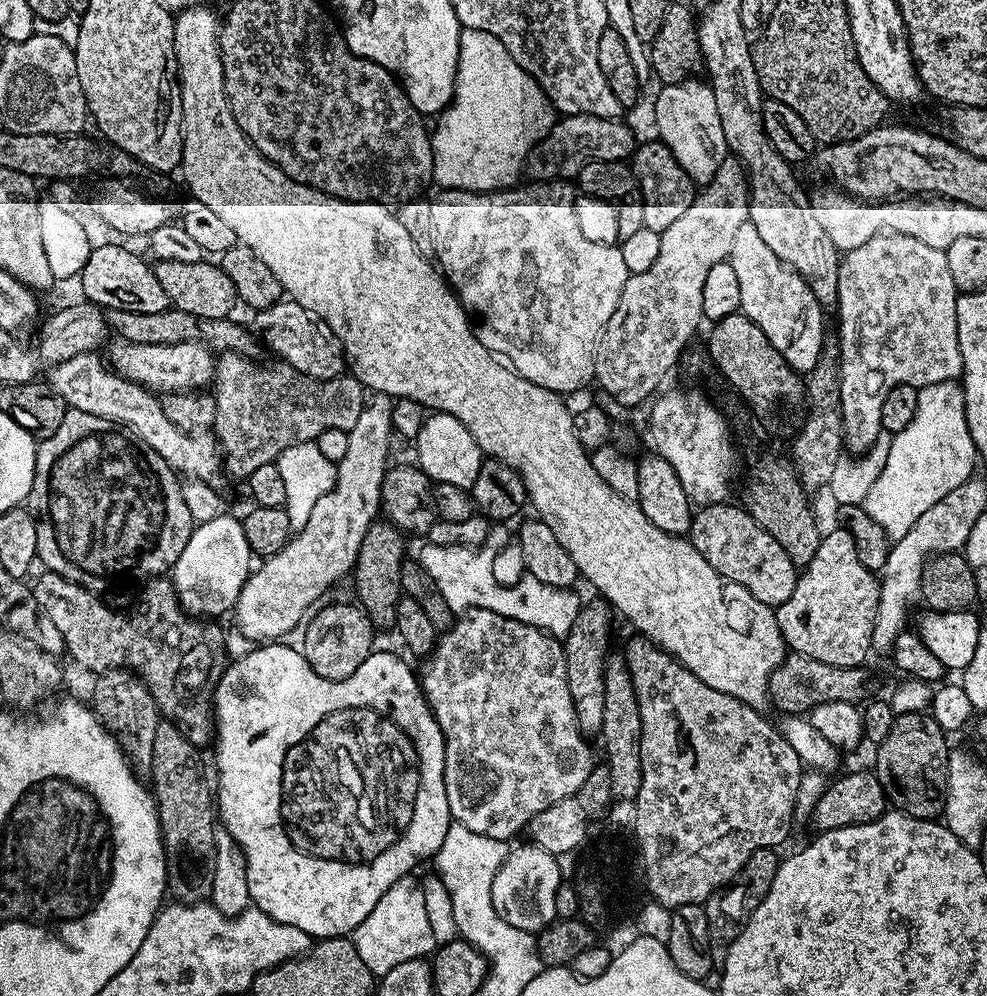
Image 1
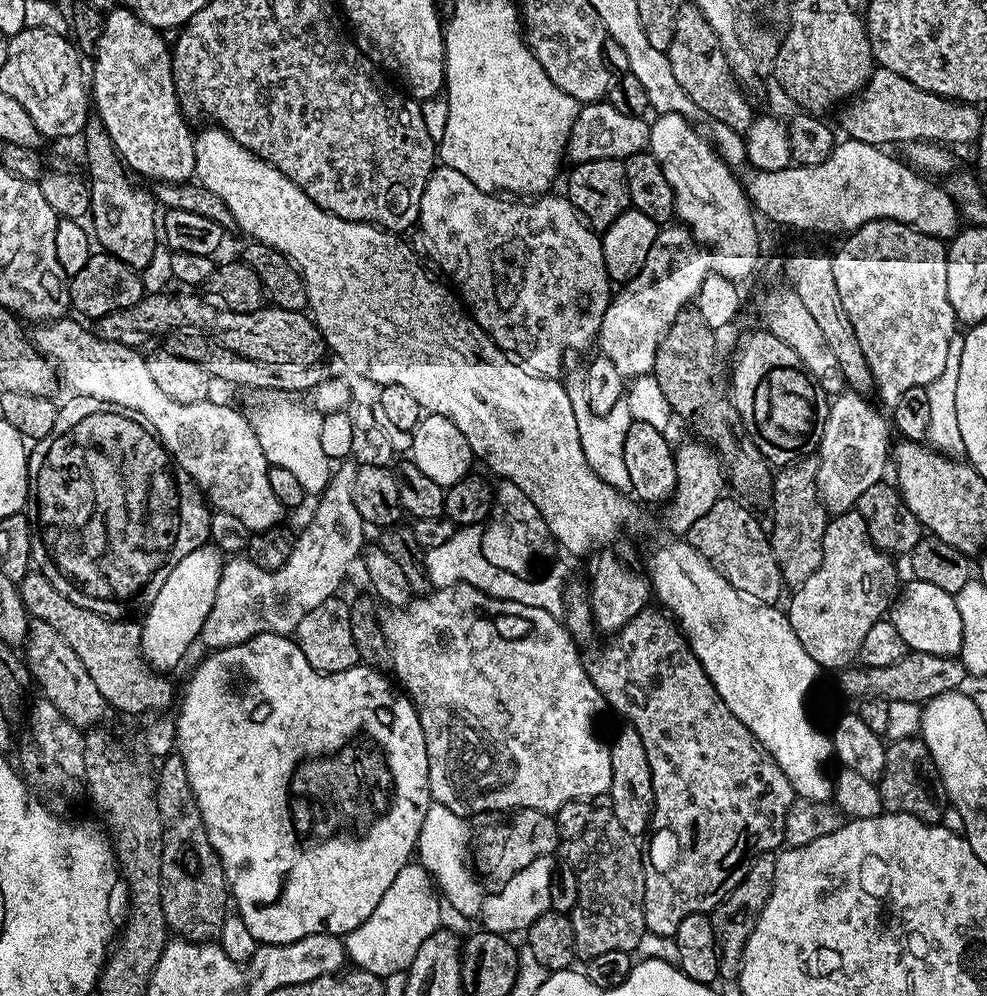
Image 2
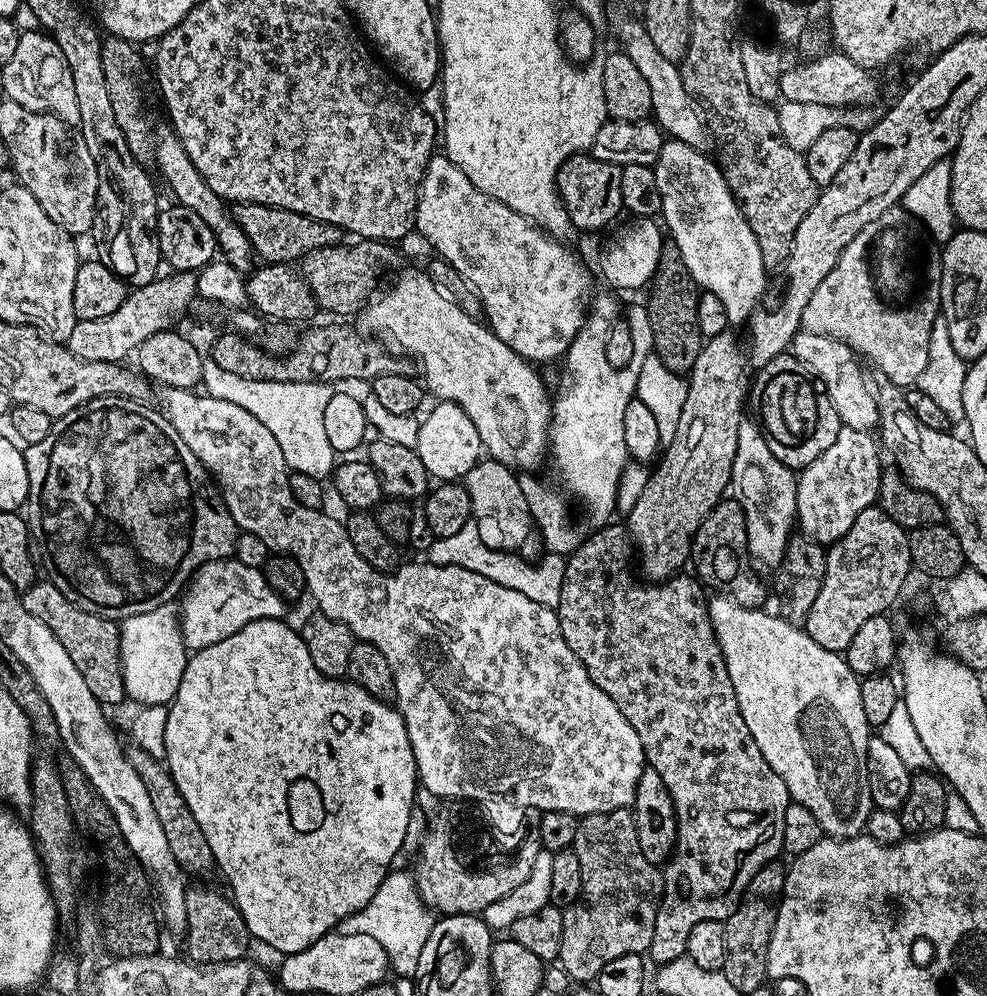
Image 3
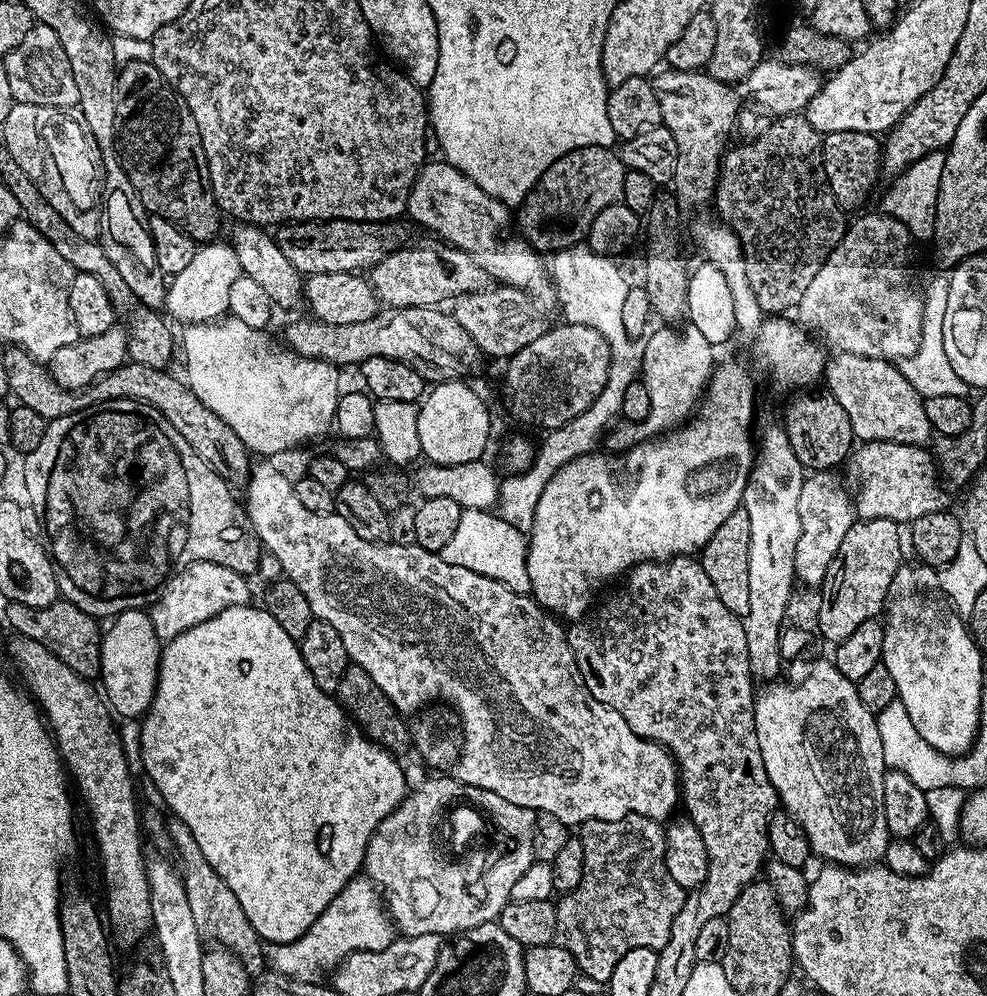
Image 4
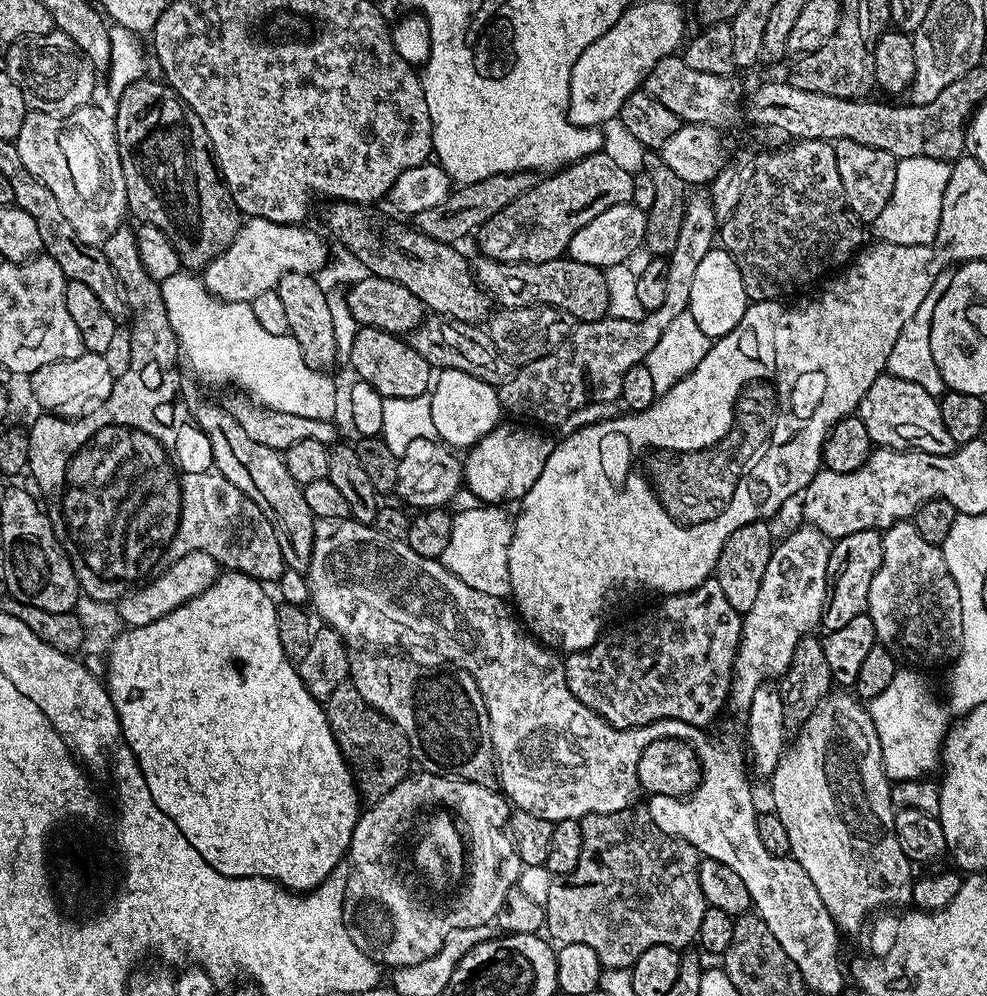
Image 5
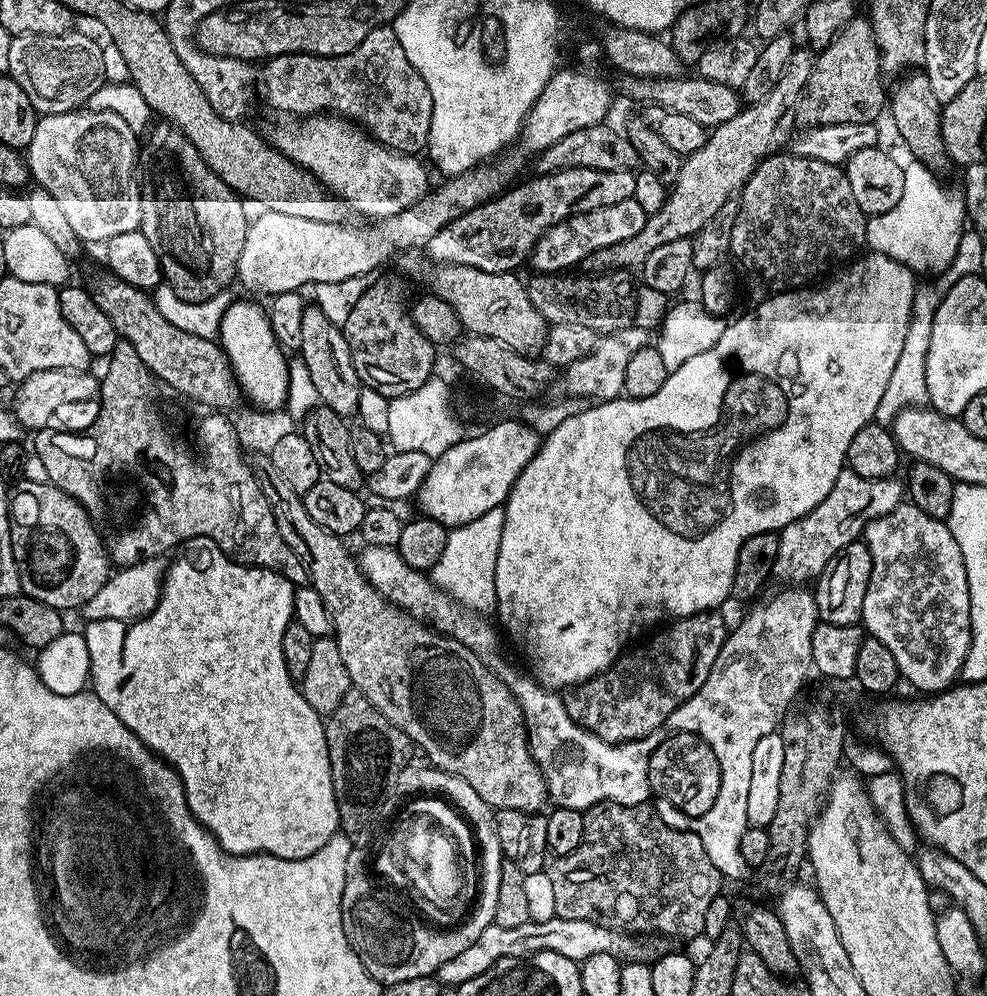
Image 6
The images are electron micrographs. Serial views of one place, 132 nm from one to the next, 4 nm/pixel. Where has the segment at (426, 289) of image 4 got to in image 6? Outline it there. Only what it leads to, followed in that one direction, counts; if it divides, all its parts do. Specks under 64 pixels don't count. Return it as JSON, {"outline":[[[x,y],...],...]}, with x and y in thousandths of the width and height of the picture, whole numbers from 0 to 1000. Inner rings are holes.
{"outline":[[[621,271],[615,275],[600,275],[596,277],[580,277],[584,275],[564,275],[549,273],[540,276],[540,281],[534,282],[535,298],[544,311],[551,316],[556,326],[565,324],[586,324],[593,326],[605,335],[619,335],[637,328],[642,321],[642,286],[636,282],[637,274],[632,271]]]}

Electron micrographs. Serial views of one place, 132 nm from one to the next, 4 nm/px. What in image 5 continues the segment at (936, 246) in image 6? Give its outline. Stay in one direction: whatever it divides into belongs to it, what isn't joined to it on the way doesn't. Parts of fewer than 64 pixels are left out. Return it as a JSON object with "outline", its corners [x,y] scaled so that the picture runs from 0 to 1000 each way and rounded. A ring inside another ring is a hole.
{"outline":[[[918,159],[908,166],[908,178],[906,179],[906,195],[902,203],[890,215],[888,221],[882,222],[881,229],[888,232],[887,240],[898,245],[913,245],[914,247],[926,247],[927,245],[943,245],[950,235],[950,227],[954,219],[954,195],[958,195],[958,187],[963,183],[965,165],[950,159]]]}

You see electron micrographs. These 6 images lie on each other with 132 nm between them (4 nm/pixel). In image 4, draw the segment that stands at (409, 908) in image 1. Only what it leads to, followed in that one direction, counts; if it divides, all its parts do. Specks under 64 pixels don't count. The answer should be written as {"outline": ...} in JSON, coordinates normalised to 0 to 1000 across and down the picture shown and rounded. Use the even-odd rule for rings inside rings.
{"outline":[[[362,878],[347,894],[342,902],[326,914],[326,918],[302,942],[293,948],[277,948],[271,953],[270,964],[279,975],[296,980],[300,984],[320,984],[327,972],[339,973],[357,956],[387,954],[402,943],[403,936],[397,927],[397,921],[387,911],[387,900],[382,889],[372,880]]]}

